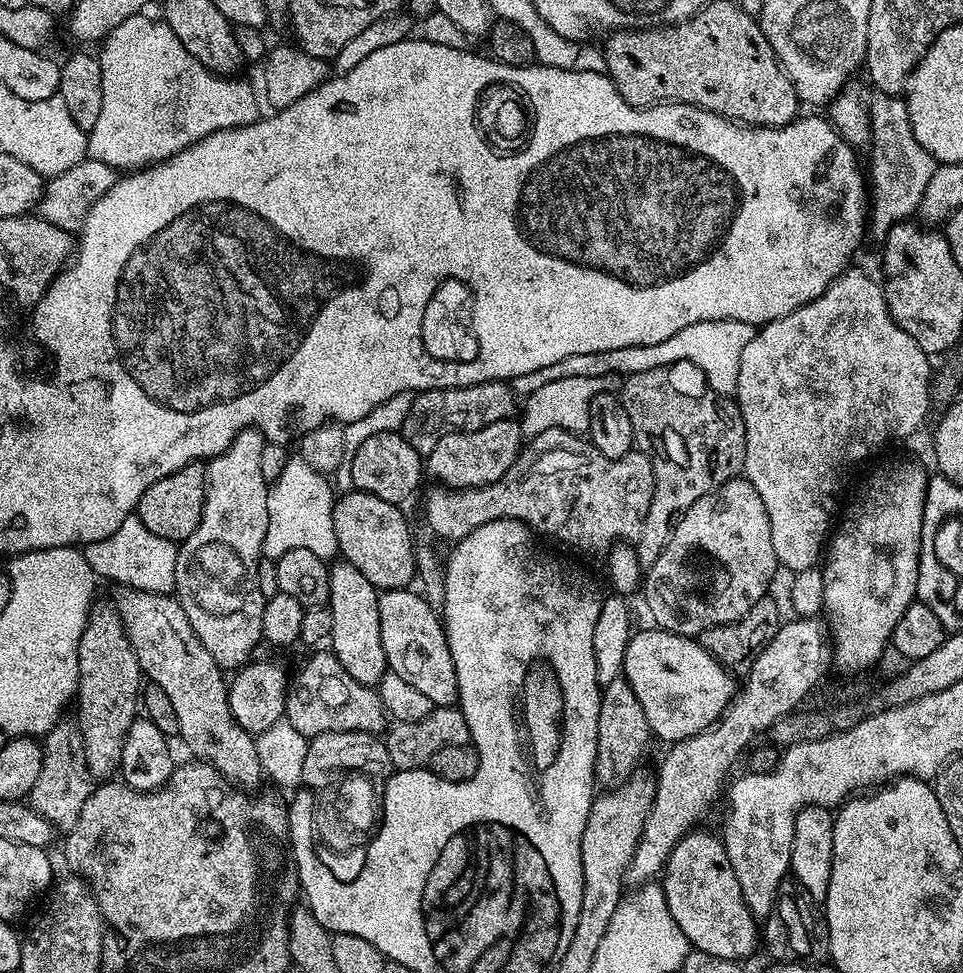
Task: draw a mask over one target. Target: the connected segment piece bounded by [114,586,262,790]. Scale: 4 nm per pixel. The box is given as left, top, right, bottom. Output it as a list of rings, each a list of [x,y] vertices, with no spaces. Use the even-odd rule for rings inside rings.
[[[117,587],[114,607],[122,618],[130,646],[140,663],[141,673],[151,683],[162,687],[178,718],[179,739],[193,752],[197,761],[214,766],[230,783],[241,790],[256,790],[262,781],[258,750],[253,733],[242,730],[230,714],[229,681],[202,646],[186,610],[175,595],[143,592],[130,587]]]

